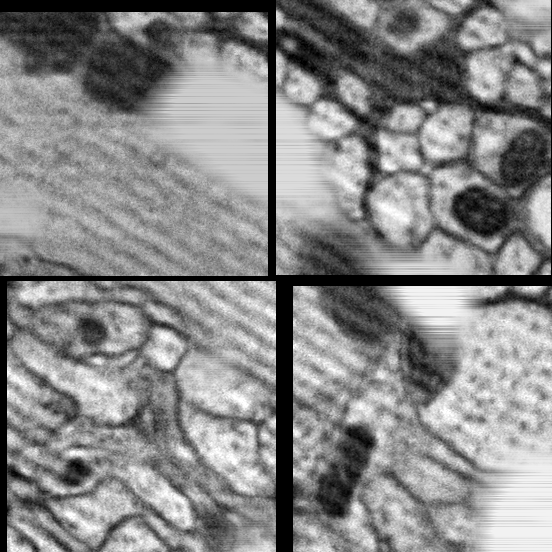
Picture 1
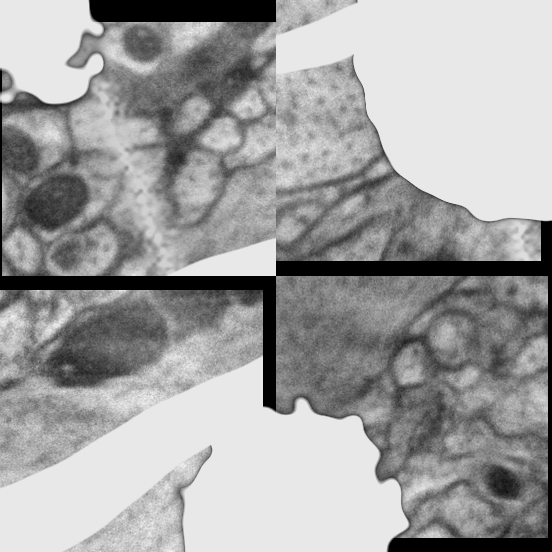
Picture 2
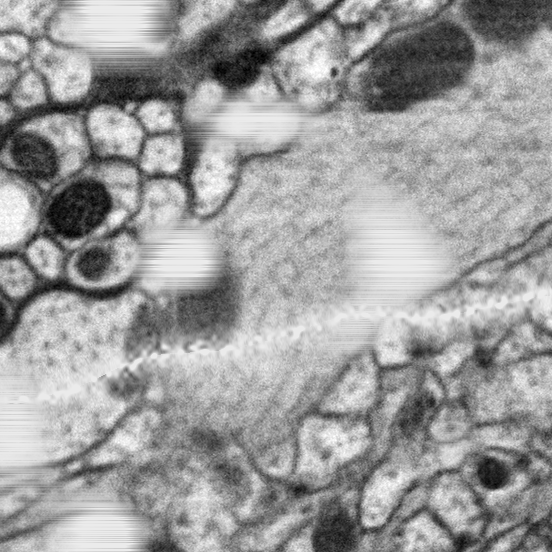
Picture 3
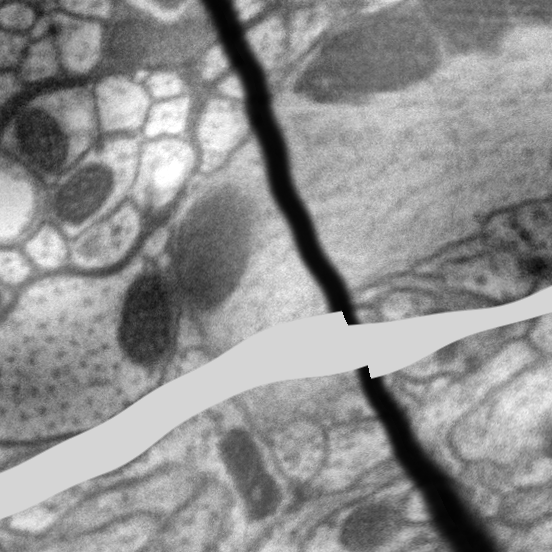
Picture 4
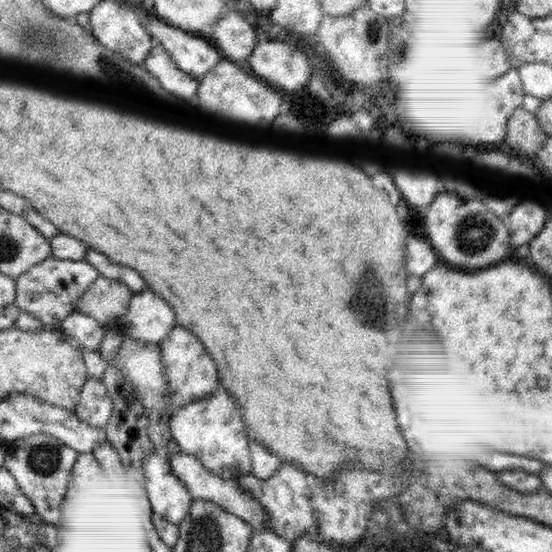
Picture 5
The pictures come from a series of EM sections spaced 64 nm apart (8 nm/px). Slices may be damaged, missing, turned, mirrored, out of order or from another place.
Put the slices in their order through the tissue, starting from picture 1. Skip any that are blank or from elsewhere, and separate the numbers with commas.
1, 4, 2, 3, 5

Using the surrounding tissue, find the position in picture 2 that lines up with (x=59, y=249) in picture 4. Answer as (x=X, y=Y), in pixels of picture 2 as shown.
(x=34, y=253)

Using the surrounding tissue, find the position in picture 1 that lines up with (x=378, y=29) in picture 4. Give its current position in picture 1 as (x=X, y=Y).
(x=132, y=54)

